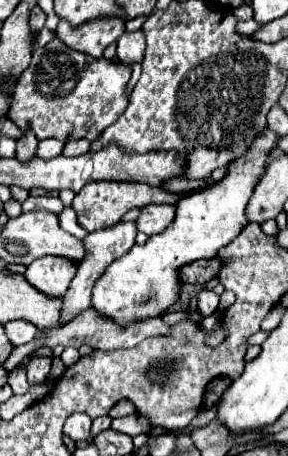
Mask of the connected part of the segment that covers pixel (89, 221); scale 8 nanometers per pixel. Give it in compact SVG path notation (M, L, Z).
M92 182L86 184L74 198L72 208L78 216L78 224L88 230L102 230L102 228L110 228L114 224L120 222L120 218L136 208L136 206L144 206L144 204L176 204L178 198L182 198L182 194L170 194L164 192L160 188L152 188L148 184L140 184L140 182Z

